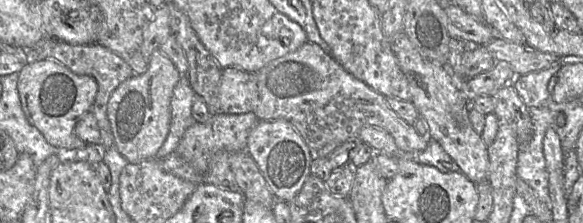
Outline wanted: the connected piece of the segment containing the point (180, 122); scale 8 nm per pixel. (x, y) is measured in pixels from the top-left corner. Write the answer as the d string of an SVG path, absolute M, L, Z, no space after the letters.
M182 76L173 90L169 133L156 155L157 159L175 153L184 132L195 123L191 113L195 97L188 77Z

